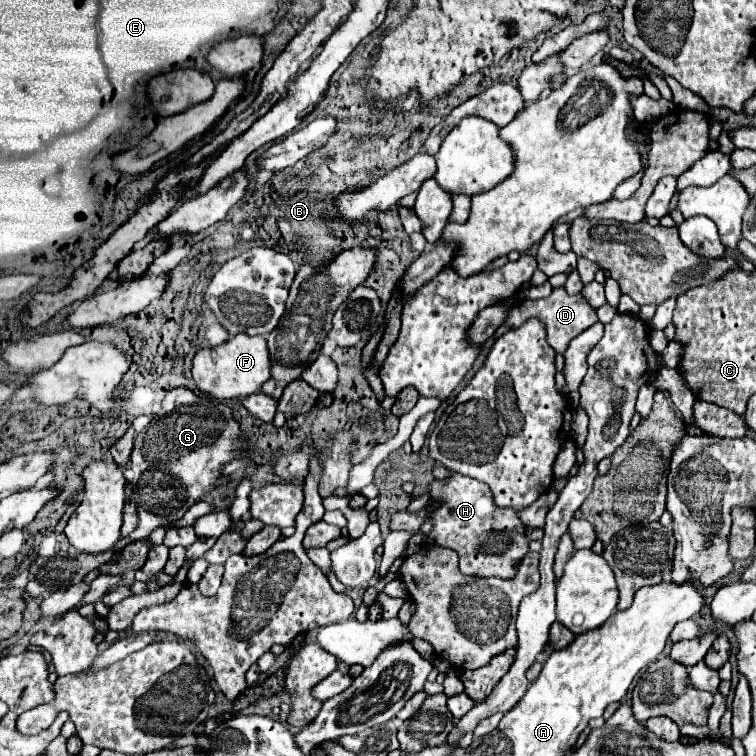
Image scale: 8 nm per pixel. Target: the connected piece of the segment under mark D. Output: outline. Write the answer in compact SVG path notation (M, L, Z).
M562 287L552 289L550 297L546 297L546 299L536 299L536 301L530 301L530 299L528 299L528 301L522 301L522 305L512 307L512 309L508 311L504 323L510 325L510 327L520 327L520 325L524 325L524 321L528 321L530 317L536 317L536 319L540 319L540 321L544 323L544 327L546 327L546 339L548 339L548 343L554 347L556 353L564 353L566 347L568 347L568 343L570 343L576 335L580 335L580 333L586 331L592 323L598 321L596 311L590 307L590 303L584 299L582 293L568 295Z

